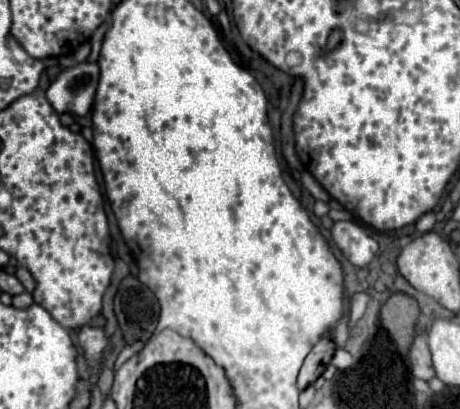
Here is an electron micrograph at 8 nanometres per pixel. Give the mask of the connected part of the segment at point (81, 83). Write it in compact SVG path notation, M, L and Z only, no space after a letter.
M82 62L78 66L62 70L46 92L48 102L54 106L58 114L88 114L94 102L98 76L100 68L94 62Z

